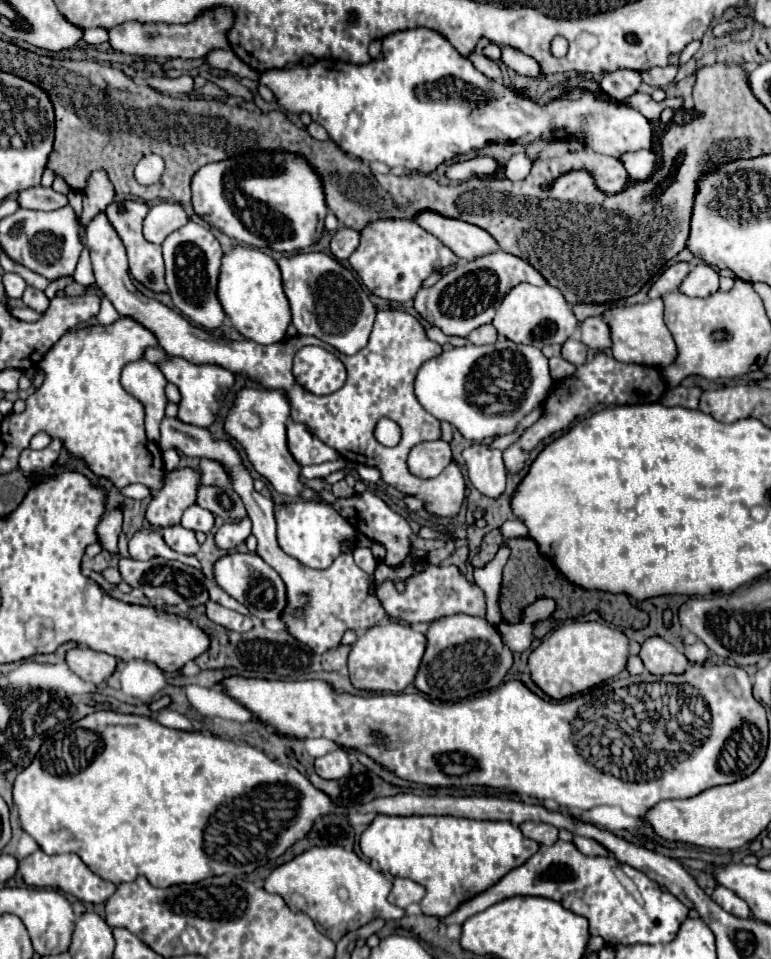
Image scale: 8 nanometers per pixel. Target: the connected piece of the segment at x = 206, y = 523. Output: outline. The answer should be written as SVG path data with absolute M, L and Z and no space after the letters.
M194 504L194 506L184 510L182 526L190 528L194 532L208 532L214 526L214 514L204 510L204 508L200 508L198 504Z

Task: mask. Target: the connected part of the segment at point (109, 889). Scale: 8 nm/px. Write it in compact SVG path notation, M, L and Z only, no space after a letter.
M36 850L34 854L30 854L18 862L18 872L22 874L22 880L28 886L58 888L66 894L76 896L82 902L92 902L92 904L106 902L108 896L112 896L112 892L116 890L116 886L112 882L106 882L106 880L98 878L94 872L90 872L90 868L76 854L52 854L52 856L48 856L46 852Z

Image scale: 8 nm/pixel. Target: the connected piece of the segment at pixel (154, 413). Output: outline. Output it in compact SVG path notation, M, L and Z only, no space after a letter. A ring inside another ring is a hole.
M148 360L130 362L122 370L122 386L136 396L146 408L146 436L150 442L160 442L160 422L164 418L166 396L162 390L162 372Z

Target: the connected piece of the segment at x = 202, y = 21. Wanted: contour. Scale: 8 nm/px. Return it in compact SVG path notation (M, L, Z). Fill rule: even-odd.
M216 8L204 12L190 24L140 24L128 22L110 30L110 46L116 52L132 56L164 56L164 58L204 58L214 48L230 48L226 32L232 26L232 12L228 8Z

